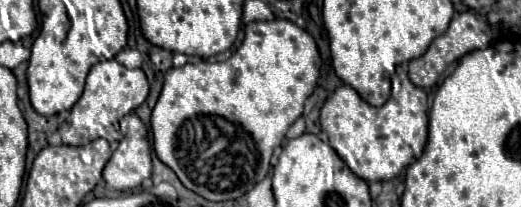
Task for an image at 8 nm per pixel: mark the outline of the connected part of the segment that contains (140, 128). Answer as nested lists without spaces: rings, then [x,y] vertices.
[[[133,112],[121,120],[121,132],[123,140],[109,158],[103,178],[113,190],[131,190],[151,176],[151,146],[145,124]]]

